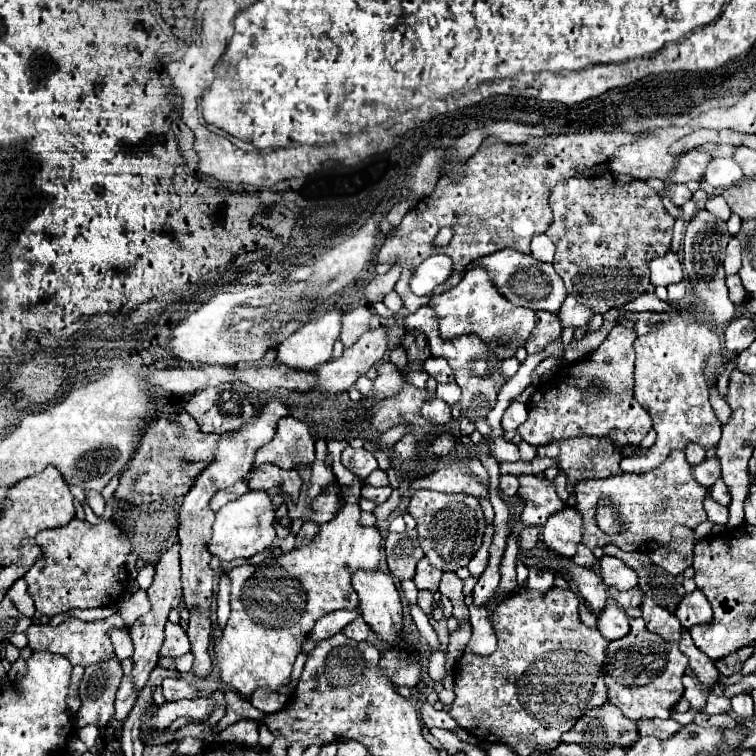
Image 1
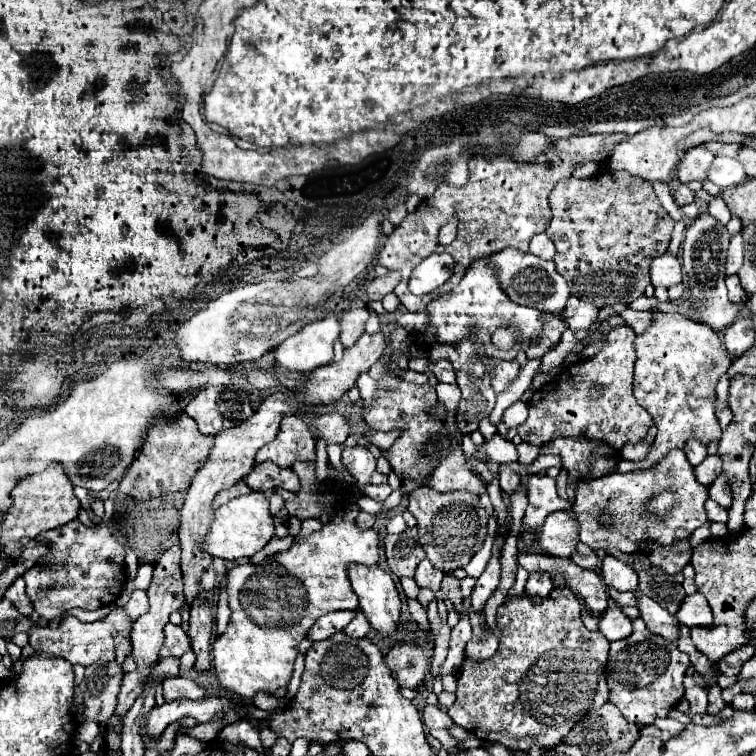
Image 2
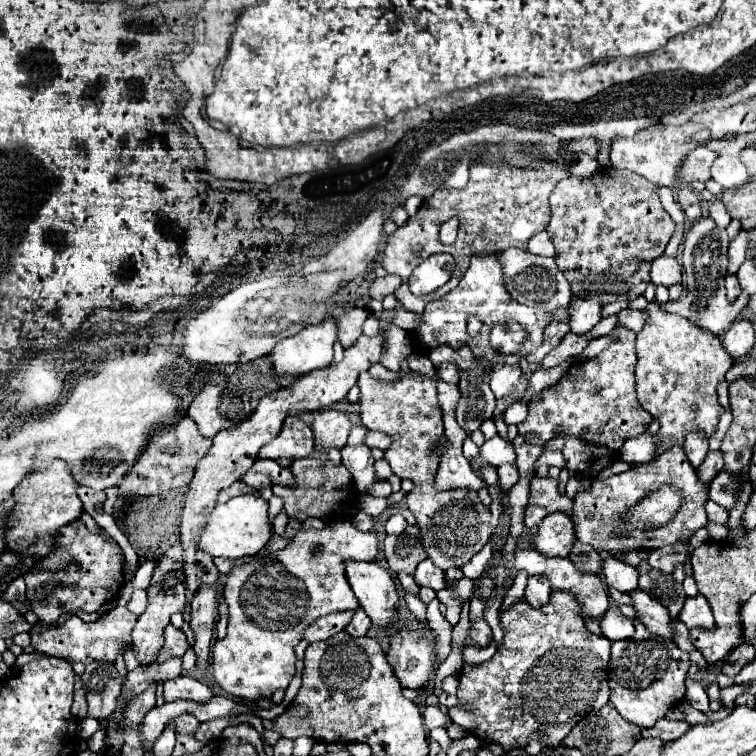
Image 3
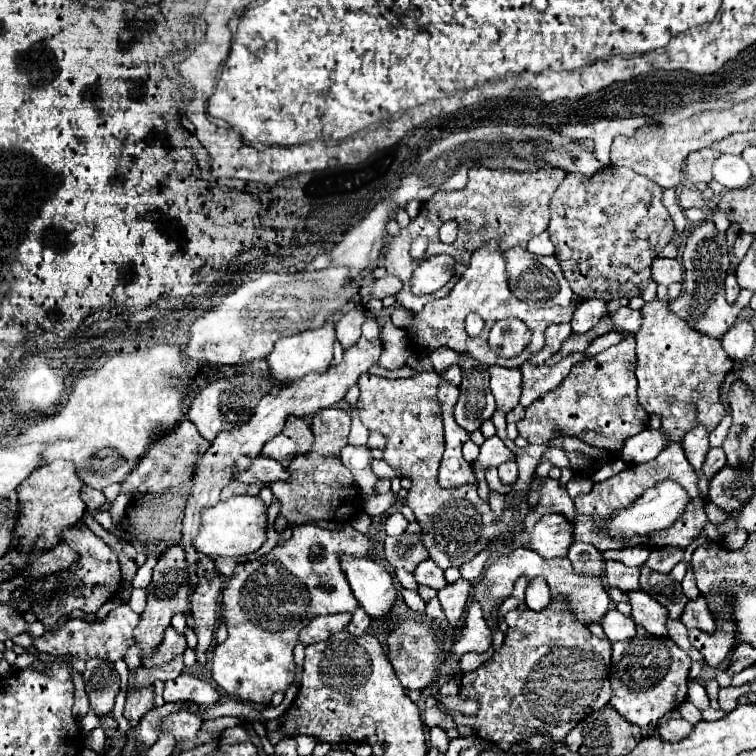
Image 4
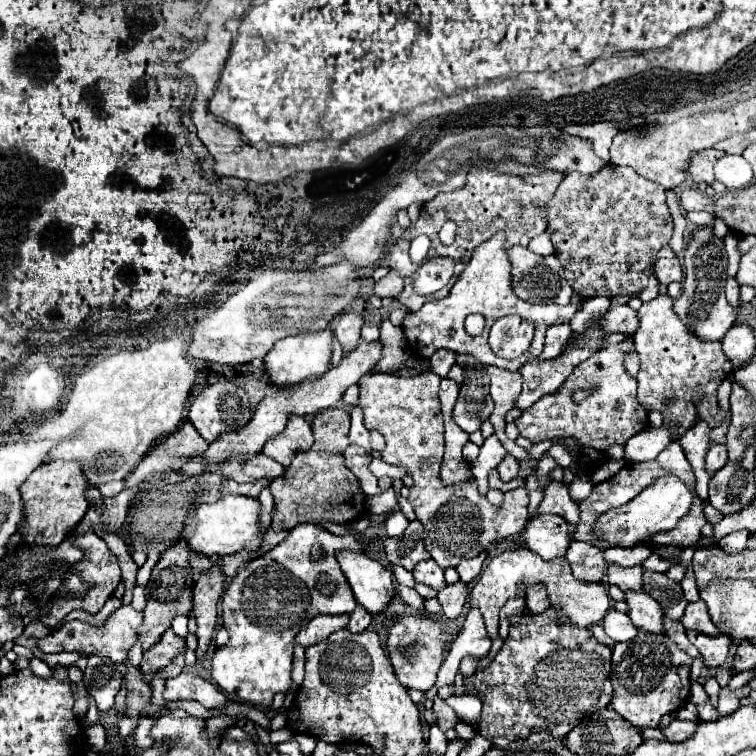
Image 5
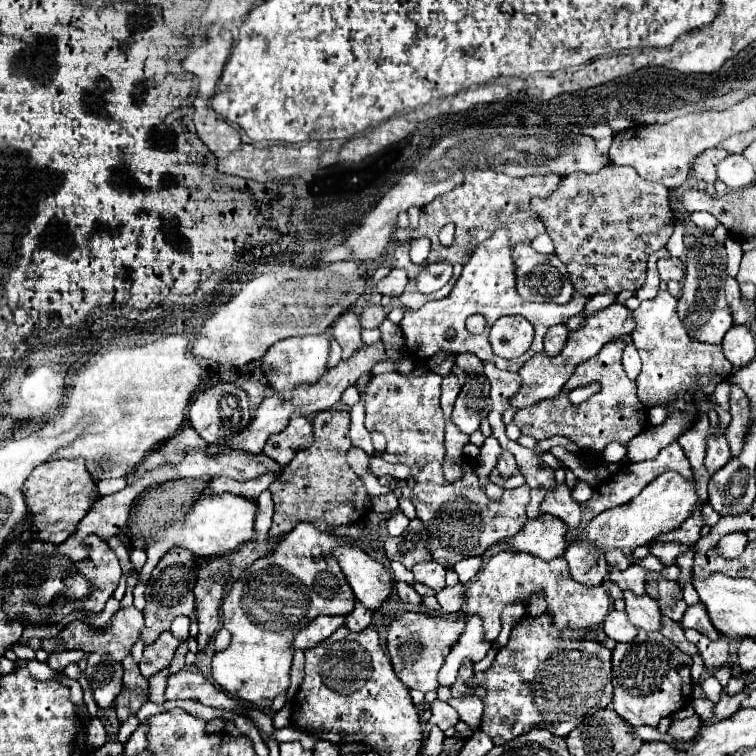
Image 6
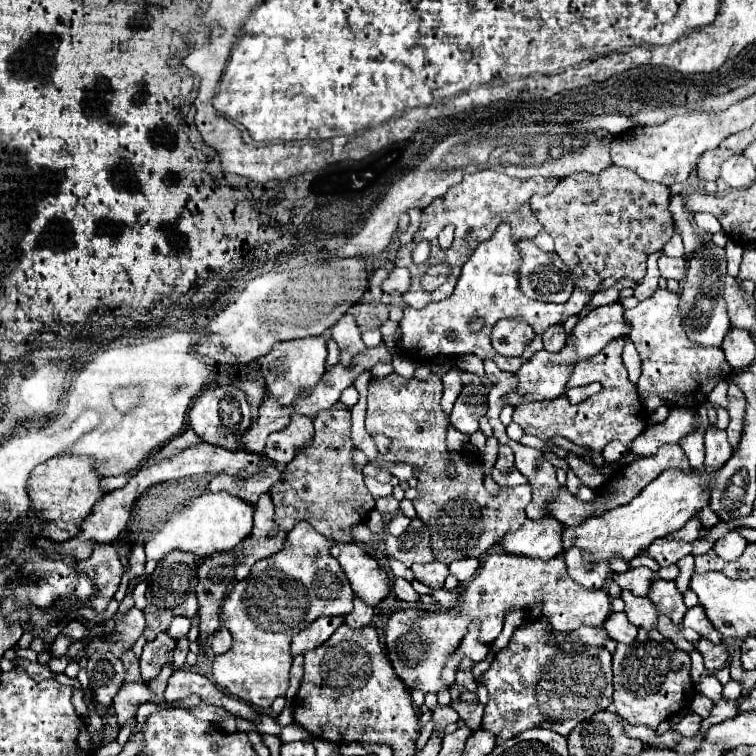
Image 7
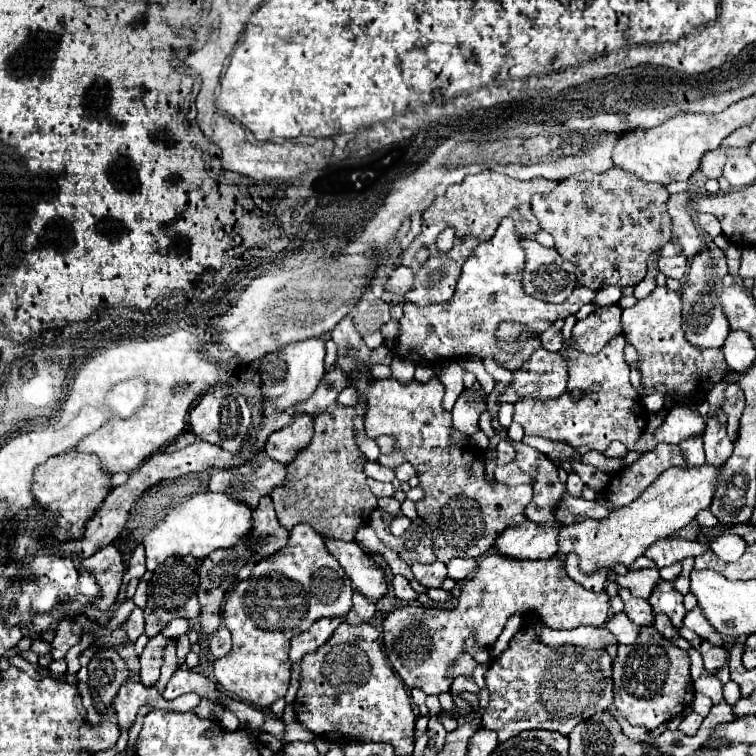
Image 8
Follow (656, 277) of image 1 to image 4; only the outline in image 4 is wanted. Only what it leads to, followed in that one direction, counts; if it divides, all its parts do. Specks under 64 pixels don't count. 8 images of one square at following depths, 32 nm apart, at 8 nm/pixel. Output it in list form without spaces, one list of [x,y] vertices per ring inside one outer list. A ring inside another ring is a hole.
[[[656,258],[652,262],[652,280],[656,284],[670,286],[672,282],[682,280],[682,266],[678,258]]]

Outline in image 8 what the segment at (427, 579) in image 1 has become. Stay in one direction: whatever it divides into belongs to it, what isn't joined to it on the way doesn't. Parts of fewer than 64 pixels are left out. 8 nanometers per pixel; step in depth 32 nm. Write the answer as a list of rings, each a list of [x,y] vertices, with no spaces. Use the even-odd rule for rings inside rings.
[[[414,562],[412,564],[412,572],[414,572],[414,578],[424,584],[426,588],[440,588],[444,578],[448,576],[446,572],[446,564],[444,562],[432,562],[432,564],[418,564]]]

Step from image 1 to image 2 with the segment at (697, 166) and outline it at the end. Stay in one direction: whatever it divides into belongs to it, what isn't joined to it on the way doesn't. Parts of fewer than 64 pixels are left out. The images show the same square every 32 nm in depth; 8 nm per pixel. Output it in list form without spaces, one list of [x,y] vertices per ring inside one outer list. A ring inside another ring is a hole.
[[[696,146],[692,150],[688,150],[680,164],[678,164],[678,170],[676,170],[676,180],[678,182],[692,182],[692,180],[706,180],[706,172],[708,172],[708,166],[710,162],[714,160],[714,154],[708,152],[704,146]],[[680,184],[680,186],[672,188],[672,198],[674,198],[674,202],[676,202],[676,204],[684,206],[684,204],[690,204],[690,202],[694,202],[694,200],[696,200],[696,194],[694,194],[694,192],[692,192],[688,186]]]

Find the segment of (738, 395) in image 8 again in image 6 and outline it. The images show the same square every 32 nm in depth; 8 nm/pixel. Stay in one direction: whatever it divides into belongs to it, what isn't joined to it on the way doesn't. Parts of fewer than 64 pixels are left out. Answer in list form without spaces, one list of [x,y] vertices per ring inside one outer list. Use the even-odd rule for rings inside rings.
[[[732,384],[732,394],[730,394],[730,414],[732,422],[726,428],[726,440],[730,444],[732,456],[740,456],[740,448],[744,446],[744,436],[748,436],[751,424],[749,400],[742,388]]]

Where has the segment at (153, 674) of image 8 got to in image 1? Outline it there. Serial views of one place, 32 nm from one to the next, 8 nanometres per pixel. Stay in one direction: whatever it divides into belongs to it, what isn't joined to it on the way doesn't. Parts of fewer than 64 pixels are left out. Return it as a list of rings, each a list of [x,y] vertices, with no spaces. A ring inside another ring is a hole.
[[[168,622],[166,624],[166,638],[164,638],[164,644],[160,648],[160,656],[176,658],[176,656],[182,656],[186,652],[190,652],[190,642],[188,642],[186,632],[180,628],[180,624]]]

